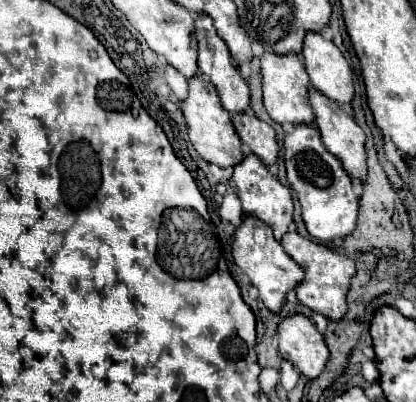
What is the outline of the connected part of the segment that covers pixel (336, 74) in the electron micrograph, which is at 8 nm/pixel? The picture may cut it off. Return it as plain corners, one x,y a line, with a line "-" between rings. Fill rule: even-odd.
306,34
304,38
304,66
312,80
312,86
332,98
338,104
350,104
354,96
352,72
336,48
334,42
328,42
322,34

